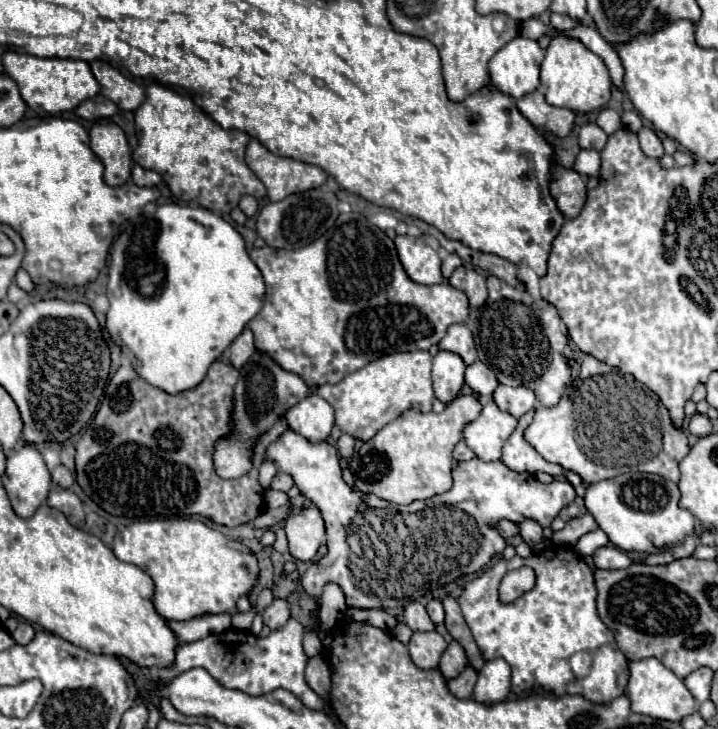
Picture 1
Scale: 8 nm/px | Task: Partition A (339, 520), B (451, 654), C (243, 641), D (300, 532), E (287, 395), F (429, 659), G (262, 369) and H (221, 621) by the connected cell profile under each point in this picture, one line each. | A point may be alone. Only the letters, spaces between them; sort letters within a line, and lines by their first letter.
A
B
C
D
E G
F
H

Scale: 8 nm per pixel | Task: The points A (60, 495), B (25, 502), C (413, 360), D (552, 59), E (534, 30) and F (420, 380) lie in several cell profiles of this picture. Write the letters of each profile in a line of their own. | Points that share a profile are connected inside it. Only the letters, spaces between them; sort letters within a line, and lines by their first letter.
A
B
C F
D
E

